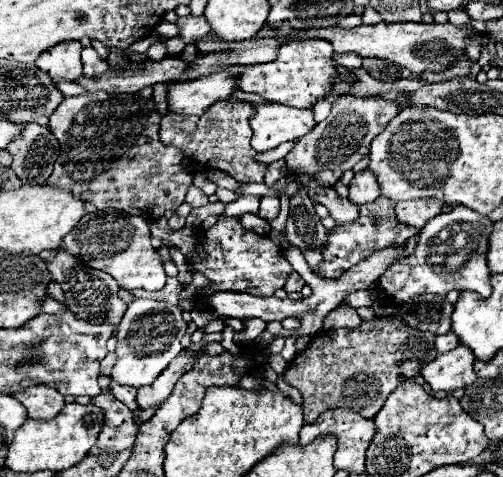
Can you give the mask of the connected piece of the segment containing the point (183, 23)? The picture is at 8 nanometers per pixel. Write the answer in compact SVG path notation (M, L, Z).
M185 16L185 18L179 18L179 20L177 20L177 26L179 26L179 30L181 30L179 36L181 36L187 44L205 38L205 36L211 32L211 26L209 26L209 22L207 22L205 16Z

